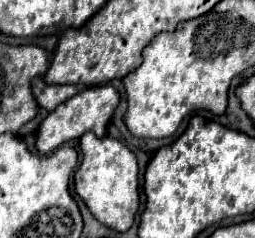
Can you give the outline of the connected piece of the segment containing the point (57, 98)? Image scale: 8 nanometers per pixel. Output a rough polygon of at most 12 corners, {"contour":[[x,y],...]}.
{"contour":[[34,79],[40,107],[56,109],[78,93],[76,85],[46,85]]}

